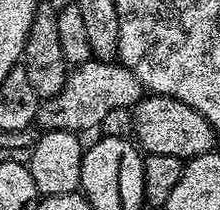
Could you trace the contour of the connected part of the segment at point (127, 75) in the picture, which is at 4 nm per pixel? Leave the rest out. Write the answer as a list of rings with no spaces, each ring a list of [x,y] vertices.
[[[85,61],[82,65],[73,66],[67,72],[64,87],[56,95],[45,98],[38,106],[37,124],[43,130],[59,129],[79,135],[85,129],[97,130],[101,126],[104,115],[117,109],[133,110],[142,100],[144,90],[140,79],[128,71],[128,67],[113,61]]]

